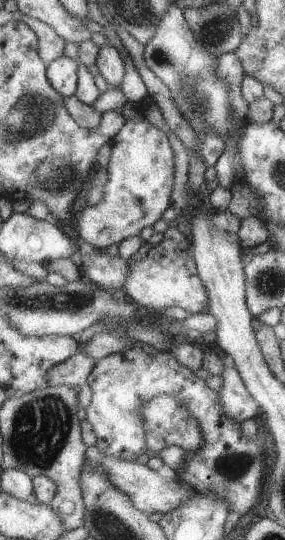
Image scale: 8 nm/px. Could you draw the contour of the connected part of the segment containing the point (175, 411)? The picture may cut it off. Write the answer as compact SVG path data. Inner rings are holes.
M159 394L143 408L149 448L163 452L169 446L179 445L187 452L197 452L205 444L202 424L182 402L171 394Z

